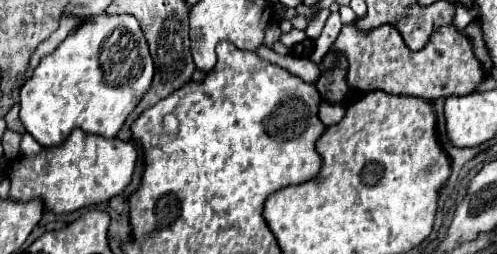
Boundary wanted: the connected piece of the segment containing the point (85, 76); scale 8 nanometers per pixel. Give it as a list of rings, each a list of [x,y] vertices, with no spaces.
[[[92,16],[80,22],[64,42],[48,56],[40,60],[30,80],[20,90],[20,122],[34,140],[48,148],[58,146],[68,138],[74,128],[82,128],[88,134],[112,138],[120,132],[130,112],[138,106],[144,94],[150,90],[154,78],[154,62],[148,52],[144,32],[140,30],[134,16]]]

